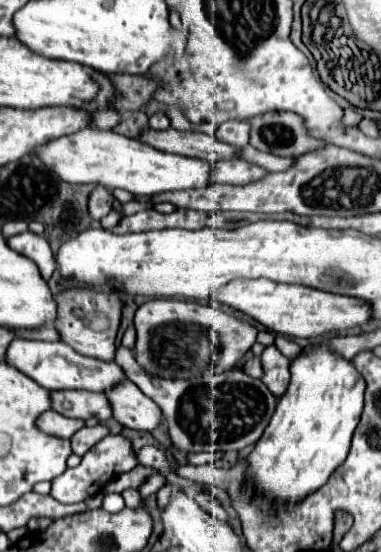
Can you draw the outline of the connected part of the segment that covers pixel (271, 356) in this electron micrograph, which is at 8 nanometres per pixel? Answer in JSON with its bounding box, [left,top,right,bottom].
[261,344,291,398]

